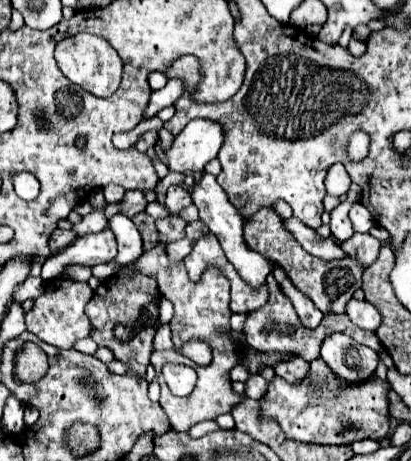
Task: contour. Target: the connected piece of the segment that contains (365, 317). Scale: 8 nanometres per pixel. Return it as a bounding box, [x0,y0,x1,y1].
[345,299,381,331]

